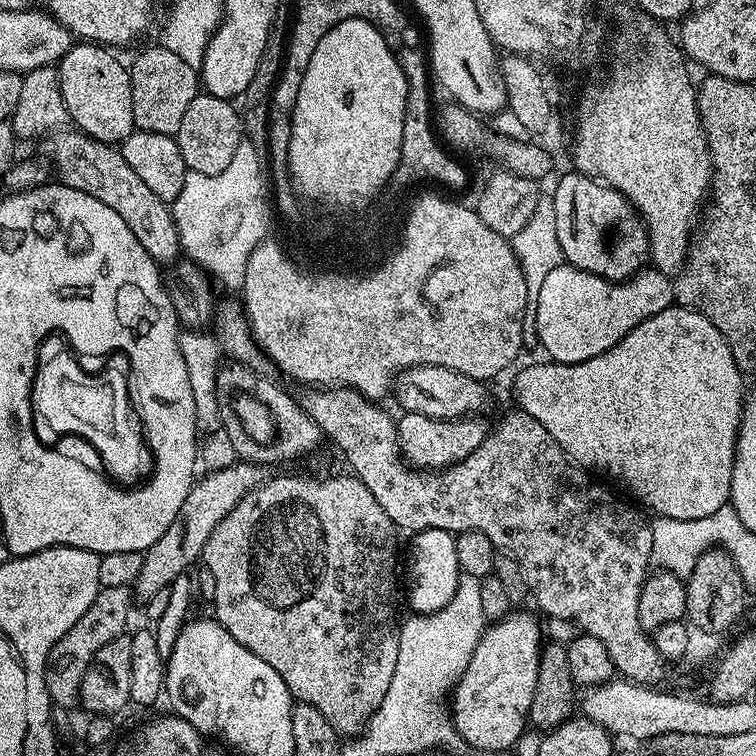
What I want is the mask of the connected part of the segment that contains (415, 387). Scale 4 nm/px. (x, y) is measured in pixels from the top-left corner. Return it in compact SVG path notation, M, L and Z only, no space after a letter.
M419 364L417 368L407 368L394 381L394 396L404 412L417 412L431 420L459 420L480 414L488 404L488 392L481 381L466 374L458 374L446 366Z

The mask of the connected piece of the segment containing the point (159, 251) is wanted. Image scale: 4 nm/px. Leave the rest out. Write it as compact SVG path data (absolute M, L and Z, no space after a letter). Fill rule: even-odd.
M57 130L45 135L42 140L45 152L43 155L46 157L47 163L54 169L55 175L56 172L60 175L57 176L59 183L70 186L74 190L82 190L82 194L90 194L90 198L98 198L98 202L106 202L106 206L110 206L110 210L116 211L122 218L122 222L126 222L126 226L130 226L130 230L134 230L134 238L138 238L138 242L142 242L146 254L150 254L152 260L161 266L167 266L168 263L171 265L177 259L175 256L178 254L180 256L182 252L179 232L172 220L171 207L165 201L160 200L158 194L151 192L146 187L146 182L142 182L142 178L138 178L138 174L134 174L134 170L130 170L130 165L126 163L126 158L122 158L119 147L104 144L101 140L90 138L85 132L79 130L68 131Z

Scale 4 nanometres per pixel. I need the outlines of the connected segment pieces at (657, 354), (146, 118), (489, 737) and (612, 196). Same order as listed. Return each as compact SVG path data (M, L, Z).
M664 306L659 311L653 312L650 318L646 318L640 324L635 324L627 334L609 343L607 345L609 348L605 352L600 352L597 356L590 357L589 360L580 360L577 364L526 365L516 376L516 400L520 403L517 404L519 411L530 414L530 418L546 426L550 438L554 438L554 442L564 447L569 460L579 464L589 473L601 472L602 475L609 476L613 480L611 481L613 485L621 484L629 492L627 495L633 501L643 505L649 513L666 518L693 520L694 518L707 518L710 514L714 514L714 510L722 510L729 503L732 494L736 439L740 437L740 419L744 417L746 403L745 373L736 365L736 359L726 338L722 338L718 326L714 326L710 318L706 318L701 312L695 312L692 308L671 307Z
M161 46L148 48L133 64L132 73L132 109L134 125L141 132L175 136L182 118L190 107L190 102L198 94L198 72L182 62L181 58Z
M512 610L485 627L470 666L466 666L451 693L452 721L469 749L504 752L514 747L524 728L529 727L528 711L538 682L542 639L539 622L530 613L520 611L524 610Z
M569 170L557 182L551 198L554 218L558 218L558 243L567 263L613 282L631 280L649 263L652 244L648 240L648 225L618 190Z

